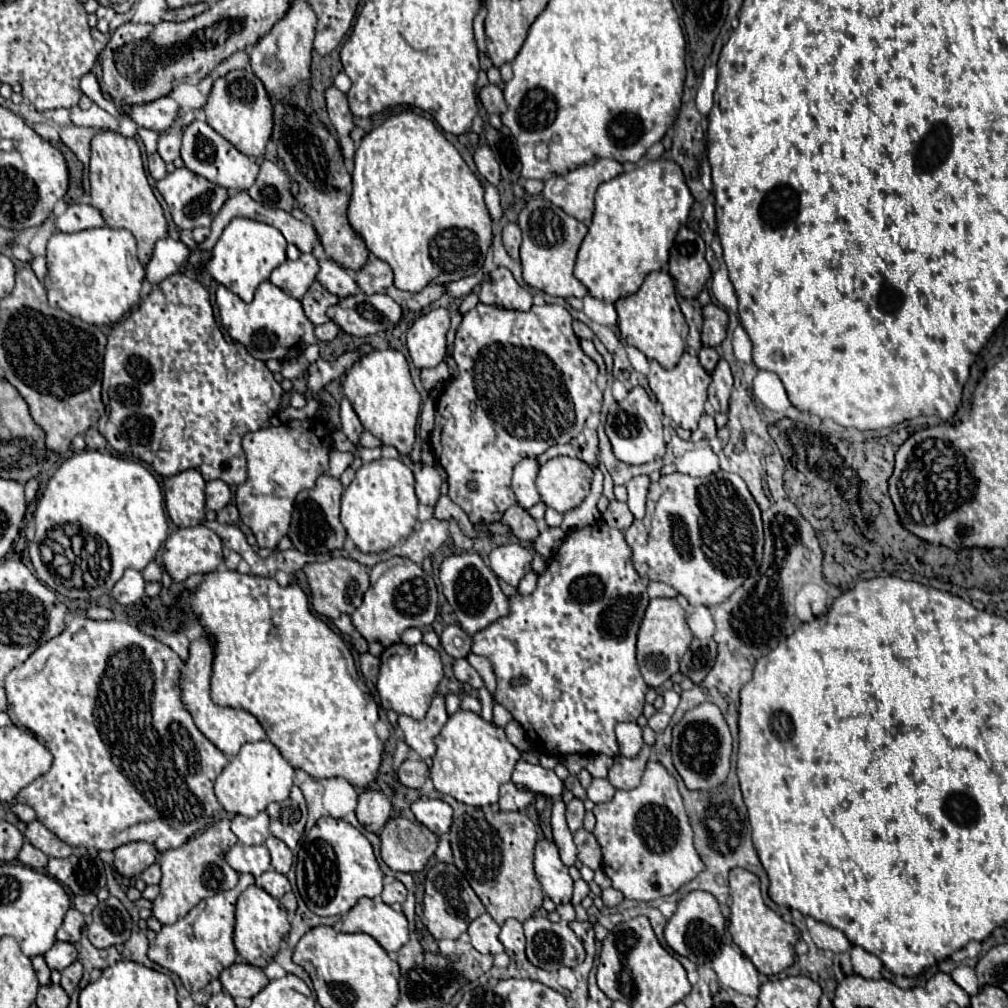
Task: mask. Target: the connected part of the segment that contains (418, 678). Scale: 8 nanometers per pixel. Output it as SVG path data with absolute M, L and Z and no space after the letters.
M395 643L387 647L381 655L381 673L377 681L381 705L385 709L393 709L395 713L405 713L411 715L413 719L423 719L441 679L443 679L443 665L435 649L431 649L425 643L411 647Z

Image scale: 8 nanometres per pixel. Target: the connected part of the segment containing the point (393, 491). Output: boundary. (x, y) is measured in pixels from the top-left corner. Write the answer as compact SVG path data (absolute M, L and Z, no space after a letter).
M379 459L365 463L351 485L341 495L341 523L349 539L363 551L383 551L395 547L401 539L409 537L417 523L417 497L415 477L401 459Z

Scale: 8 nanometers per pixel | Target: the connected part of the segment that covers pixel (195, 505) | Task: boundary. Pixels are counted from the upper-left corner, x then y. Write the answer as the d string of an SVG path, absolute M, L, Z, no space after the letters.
M197 469L165 479L165 507L179 527L195 527L205 519L205 479Z

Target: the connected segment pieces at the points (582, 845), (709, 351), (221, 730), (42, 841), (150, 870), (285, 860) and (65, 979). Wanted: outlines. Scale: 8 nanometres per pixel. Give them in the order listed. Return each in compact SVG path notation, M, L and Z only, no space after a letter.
M583 827L575 833L575 845L577 845L577 859L591 867L593 871L597 871L601 867L601 849L599 849L599 843L595 841L593 833L585 831Z
M703 347L703 349L699 351L699 361L701 361L701 365L703 365L703 369L705 369L707 373L711 373L711 371L715 369L715 365L717 365L719 359L721 359L721 357L719 357L717 349L713 349L713 347Z
M201 635L199 639L189 643L189 659L183 661L183 669L179 675L179 691L181 691L181 703L191 713L197 729L225 755L239 753L241 745L251 741L265 741L267 735L259 721L243 711L243 709L231 709L231 707L219 707L209 697L209 679L211 679L211 667L213 667L213 641L207 635Z
M39 821L27 823L25 837L29 839L31 845L35 845L37 849L41 849L41 851L47 853L49 857L69 857L71 851L73 851L67 843L63 843L57 835L53 835L53 833L51 833L45 825L41 825Z
M157 863L149 865L149 867L141 873L141 879L143 879L147 885L155 885L155 883L159 883L159 881L161 881L161 871L159 871L159 865L157 865Z
M269 837L265 841L265 847L271 853L271 867L285 875L291 869L291 863L293 863L291 849L287 849L287 845L283 845L283 841L279 841L277 837Z
M79 961L71 963L67 969L61 971L61 987L67 993L73 993L81 981L81 975L83 975L83 965Z

